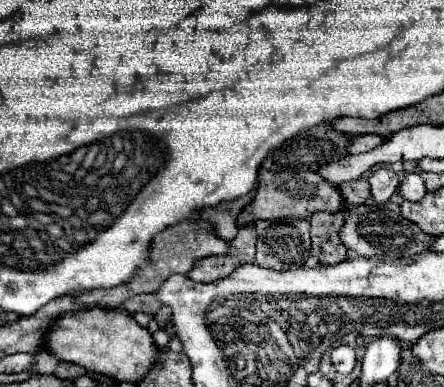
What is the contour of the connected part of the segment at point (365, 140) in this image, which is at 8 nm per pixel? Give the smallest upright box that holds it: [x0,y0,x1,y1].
[346,134,384,154]

